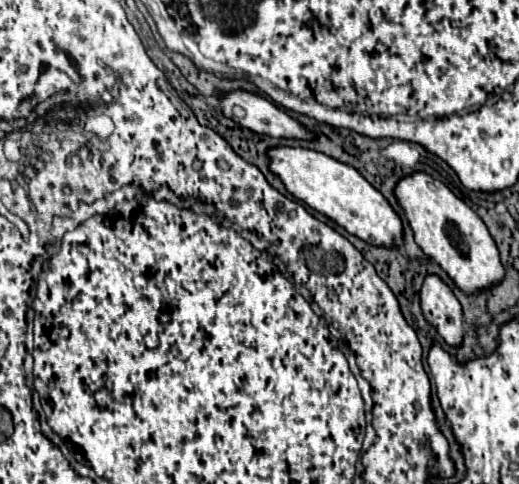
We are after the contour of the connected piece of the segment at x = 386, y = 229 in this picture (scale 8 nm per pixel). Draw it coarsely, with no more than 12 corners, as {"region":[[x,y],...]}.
{"region":[[292,146],[266,150],[296,198],[350,234],[394,246],[402,222],[352,166]]}

